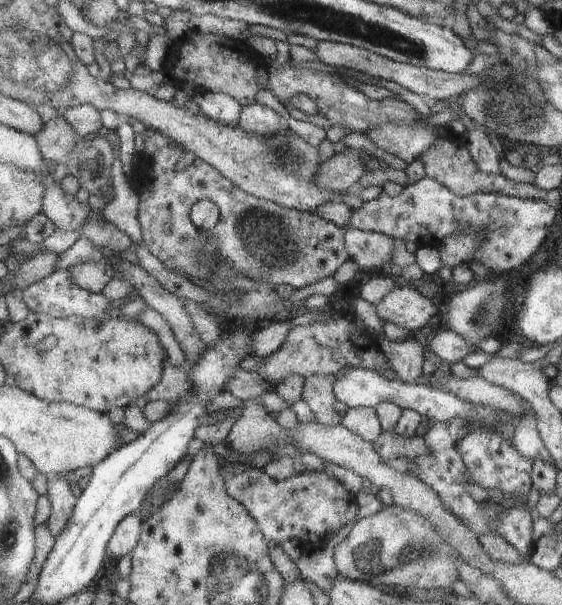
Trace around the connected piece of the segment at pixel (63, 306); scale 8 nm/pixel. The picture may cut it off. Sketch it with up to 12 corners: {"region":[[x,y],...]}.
{"region":[[70,268],[29,286],[32,312],[107,316],[112,301],[73,282]]}

